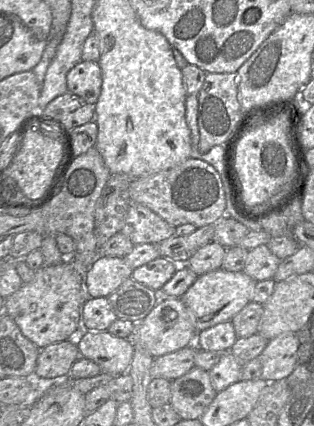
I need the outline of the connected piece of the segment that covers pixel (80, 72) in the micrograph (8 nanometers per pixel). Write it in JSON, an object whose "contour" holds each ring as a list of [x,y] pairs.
{"contour":[[[81,60],[66,75],[68,92],[95,105],[102,86],[102,75],[97,61]]]}

